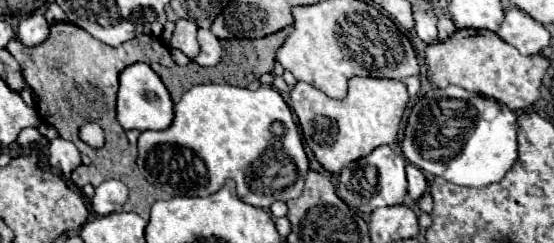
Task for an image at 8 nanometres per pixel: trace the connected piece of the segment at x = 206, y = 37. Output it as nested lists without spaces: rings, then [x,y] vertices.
[[[198,29],[198,43],[202,47],[202,51],[198,53],[198,57],[194,59],[198,65],[216,65],[222,57],[222,47],[218,37],[210,31],[210,29]]]

